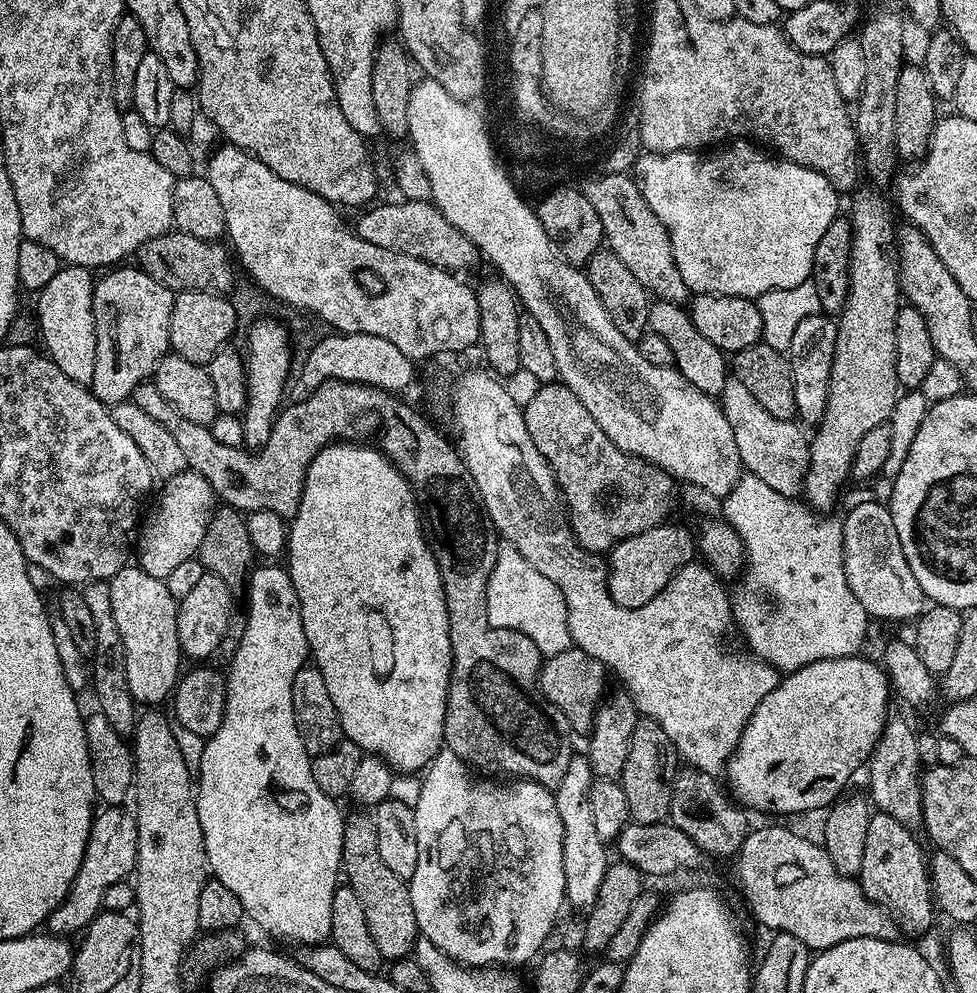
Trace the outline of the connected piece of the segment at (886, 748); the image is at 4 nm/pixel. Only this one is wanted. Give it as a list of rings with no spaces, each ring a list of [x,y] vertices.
[[[893,715],[885,724],[880,741],[866,764],[868,788],[872,791],[871,803],[879,811],[888,812],[898,818],[898,822],[909,826],[919,825],[924,815],[920,789],[922,765],[918,758],[917,735],[917,729],[912,729],[902,717]]]

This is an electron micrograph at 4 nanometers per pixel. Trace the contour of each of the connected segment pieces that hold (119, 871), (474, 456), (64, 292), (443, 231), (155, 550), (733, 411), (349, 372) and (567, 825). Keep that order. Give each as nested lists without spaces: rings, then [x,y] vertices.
[[[104,806],[93,815],[92,829],[86,842],[86,854],[82,858],[82,866],[74,878],[72,889],[66,899],[47,918],[46,928],[49,933],[83,933],[88,923],[105,907],[110,886],[125,883],[135,873],[138,830],[135,815],[126,809],[124,806]]]
[[[476,370],[470,374],[459,375],[455,381],[453,406],[455,407],[455,416],[458,420],[460,431],[458,433],[458,448],[463,453],[464,465],[470,470],[470,478],[474,478],[474,486],[478,486],[478,494],[482,498],[484,508],[488,511],[488,517],[492,519],[492,524],[496,527],[497,533],[507,543],[513,544],[518,550],[518,554],[522,554],[522,558],[526,558],[526,562],[530,562],[530,566],[534,566],[534,570],[538,570],[538,574],[543,574],[545,578],[550,578],[550,582],[554,582],[558,586],[558,590],[562,590],[562,598],[566,602],[566,614],[568,615],[568,625],[570,626],[570,634],[575,647],[581,648],[586,654],[590,654],[594,658],[598,658],[598,662],[604,664],[605,669],[610,670],[624,683],[623,691],[634,702],[637,713],[641,717],[654,720],[662,726],[662,730],[666,730],[666,738],[670,738],[670,742],[676,748],[677,757],[687,767],[696,768],[699,772],[704,772],[708,776],[719,777],[725,771],[726,765],[733,752],[736,751],[740,736],[744,732],[748,720],[754,714],[754,710],[758,706],[758,702],[762,702],[762,698],[766,698],[766,694],[770,694],[770,690],[774,690],[776,685],[780,683],[782,676],[777,669],[771,664],[767,664],[765,660],[758,656],[744,652],[727,652],[724,649],[724,635],[731,629],[734,624],[732,615],[732,602],[730,599],[729,589],[724,589],[725,581],[717,576],[707,564],[703,562],[691,562],[683,564],[677,570],[674,579],[674,589],[676,588],[676,596],[668,596],[669,594],[661,594],[647,602],[644,606],[638,606],[637,609],[628,609],[626,606],[619,605],[618,602],[611,597],[608,592],[608,564],[595,552],[588,552],[581,545],[576,543],[576,535],[572,533],[572,526],[568,523],[568,513],[565,505],[562,503],[562,493],[556,487],[556,475],[551,470],[546,471],[548,463],[546,458],[538,451],[534,440],[526,430],[526,422],[524,421],[524,410],[520,402],[516,402],[515,398],[508,392],[505,384],[489,371]]]
[[[77,264],[60,266],[54,278],[38,292],[36,320],[40,323],[43,351],[74,382],[88,386],[94,378],[96,319],[94,318],[94,272]]]
[[[397,199],[397,204],[380,204],[361,211],[354,223],[354,230],[366,242],[374,242],[374,246],[382,246],[382,250],[394,250],[407,256],[413,256],[419,260],[425,260],[439,268],[460,270],[456,268],[468,268],[475,260],[478,260],[478,249],[467,236],[463,236],[458,229],[438,211],[436,205],[426,200]]]
[[[191,470],[169,476],[163,484],[152,508],[149,512],[147,509],[141,521],[134,544],[134,558],[137,567],[145,570],[146,574],[164,580],[176,566],[199,553],[216,504],[216,495],[204,478]]]
[[[729,378],[718,397],[720,409],[734,430],[734,442],[738,442],[738,454],[741,465],[751,475],[762,478],[766,486],[778,490],[778,494],[799,497],[802,492],[804,475],[808,469],[809,437],[804,436],[805,429],[792,420],[779,420],[750,394],[750,390],[740,380]]]
[[[332,332],[323,335],[314,350],[303,357],[301,364],[300,382],[308,392],[315,391],[328,380],[354,381],[359,385],[373,385],[385,392],[399,392],[411,382],[415,368],[414,362],[406,358],[394,342],[361,332]]]
[[[573,754],[566,766],[562,782],[554,790],[558,818],[562,818],[562,870],[566,874],[564,895],[569,905],[587,910],[598,898],[598,886],[602,886],[602,874],[606,874],[610,857],[606,842],[598,838],[594,817],[590,810],[590,786],[594,777],[587,755]]]

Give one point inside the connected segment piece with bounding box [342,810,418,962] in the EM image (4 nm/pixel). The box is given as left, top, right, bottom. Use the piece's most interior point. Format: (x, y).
(385, 899)

